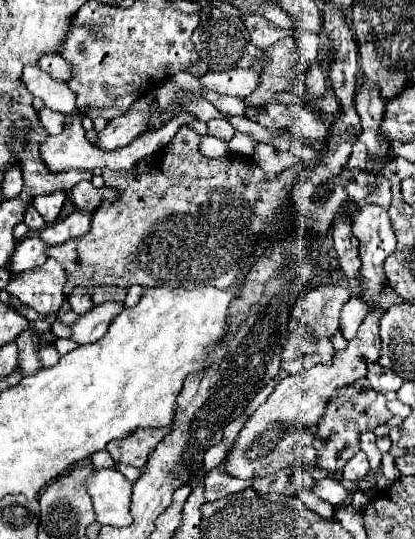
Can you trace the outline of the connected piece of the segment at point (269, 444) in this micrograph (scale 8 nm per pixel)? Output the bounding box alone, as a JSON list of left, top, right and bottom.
[224,310,382,478]

